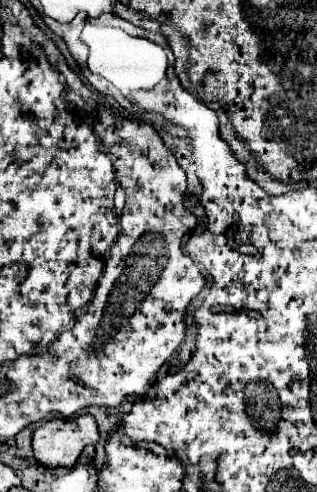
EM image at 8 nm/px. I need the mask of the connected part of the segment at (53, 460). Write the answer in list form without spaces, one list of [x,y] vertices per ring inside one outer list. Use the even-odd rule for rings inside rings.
[[[80,413],[70,419],[52,419],[42,423],[34,435],[32,435],[32,449],[36,455],[36,461],[44,467],[74,467],[80,453],[86,445],[96,445],[100,439],[98,425],[90,413]]]

